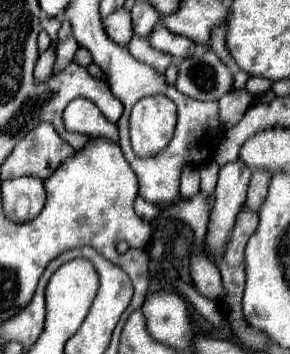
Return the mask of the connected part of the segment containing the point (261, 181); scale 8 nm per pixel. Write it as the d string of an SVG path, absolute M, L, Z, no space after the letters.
M256 170L252 174L252 180L250 180L250 188L248 188L248 200L246 200L246 206L250 212L258 212L262 202L264 202L264 196L268 194L268 184L270 184L270 174L264 172L264 170Z

